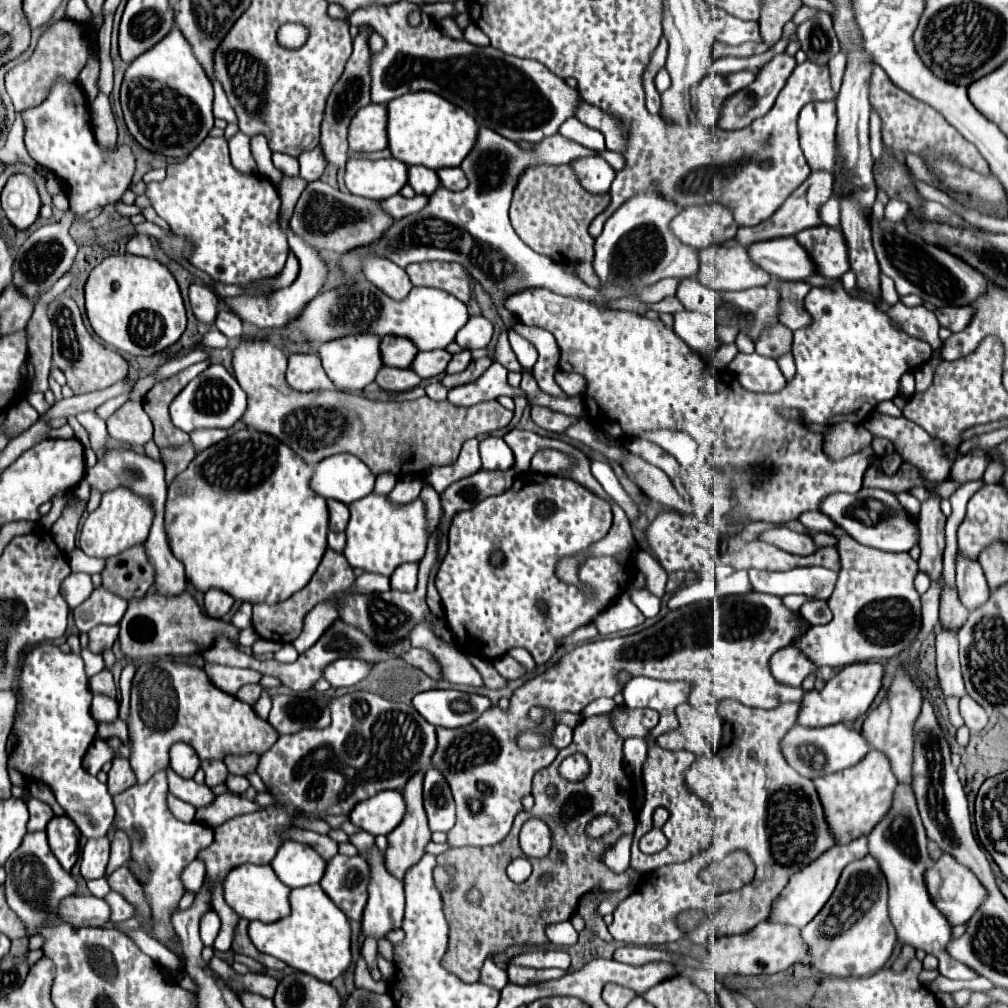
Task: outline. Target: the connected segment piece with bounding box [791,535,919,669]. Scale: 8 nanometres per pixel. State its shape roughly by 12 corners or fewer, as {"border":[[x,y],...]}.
{"border":[[839,537],[813,665],[887,659],[917,635],[917,561]]}

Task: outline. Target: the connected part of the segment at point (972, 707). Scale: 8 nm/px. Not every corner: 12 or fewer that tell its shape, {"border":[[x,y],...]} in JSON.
{"border":[[961,697],[961,715],[975,733],[987,725],[985,709],[973,697]]}

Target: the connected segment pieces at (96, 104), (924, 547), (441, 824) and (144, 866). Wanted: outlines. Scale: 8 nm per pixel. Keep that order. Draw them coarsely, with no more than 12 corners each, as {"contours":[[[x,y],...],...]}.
{"contours":[[[109,97],[91,104],[95,137],[103,147],[115,147],[117,125]],[[939,497],[923,503],[919,569],[943,577],[945,515]],[[427,769],[423,803],[431,831],[447,833],[455,803],[443,775]],[[165,771],[113,797],[117,829],[151,905],[153,937],[175,937],[181,871],[213,843],[177,821]]]}

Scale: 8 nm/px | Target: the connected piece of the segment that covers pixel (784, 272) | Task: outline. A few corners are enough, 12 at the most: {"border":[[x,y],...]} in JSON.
{"border":[[795,237],[757,241],[747,253],[783,281],[815,273]]}

